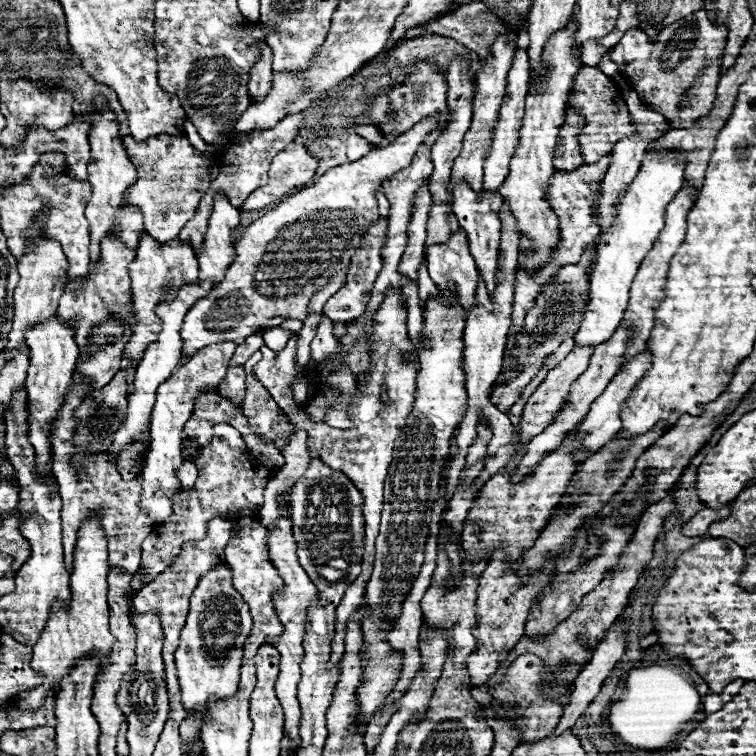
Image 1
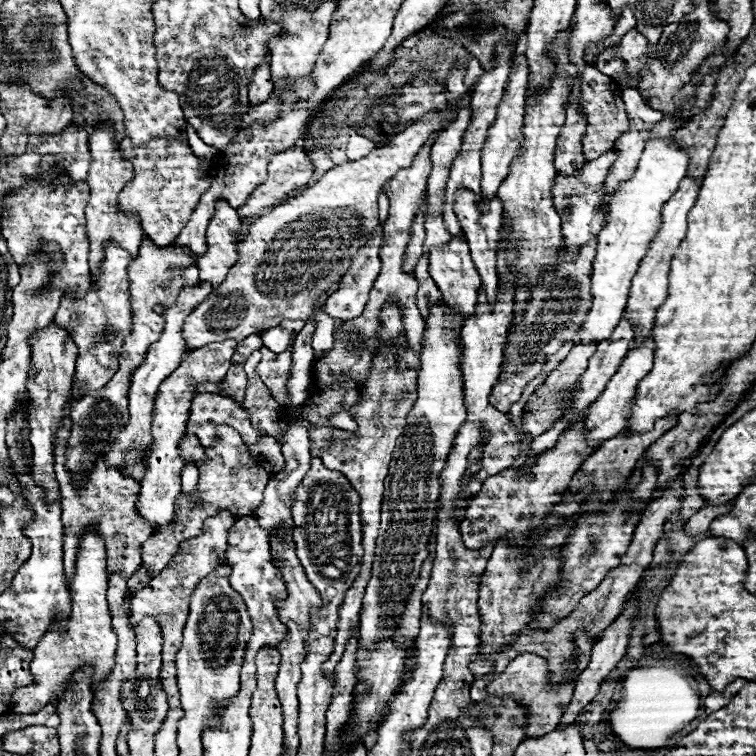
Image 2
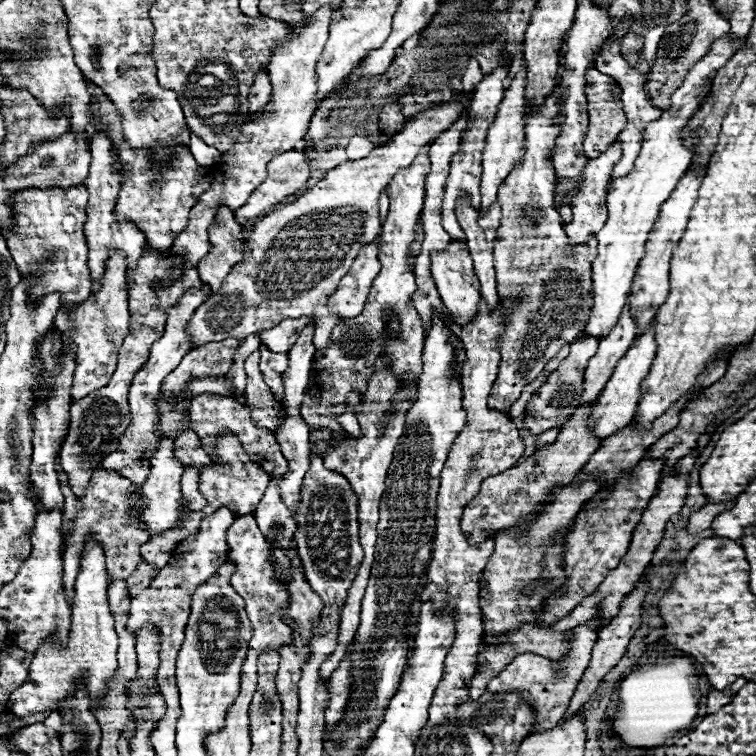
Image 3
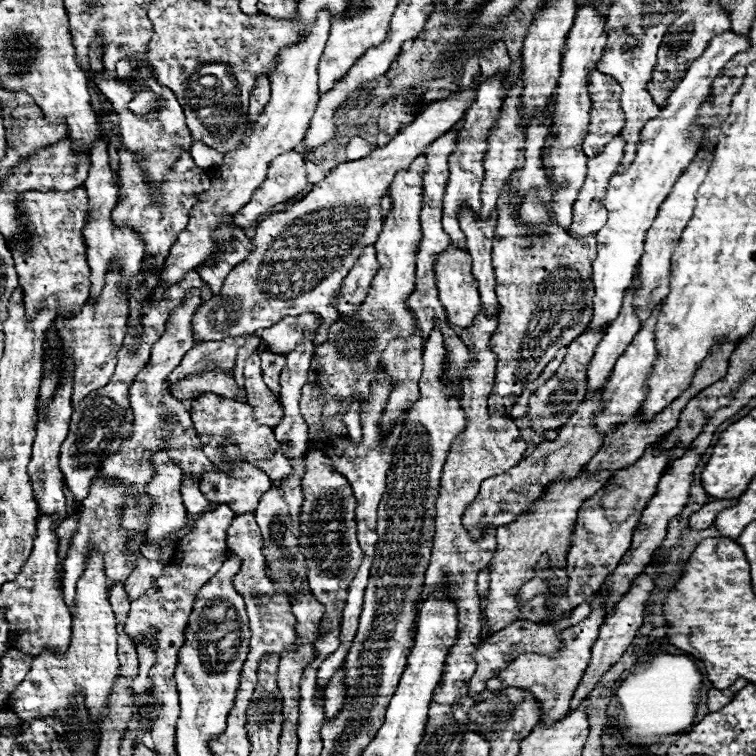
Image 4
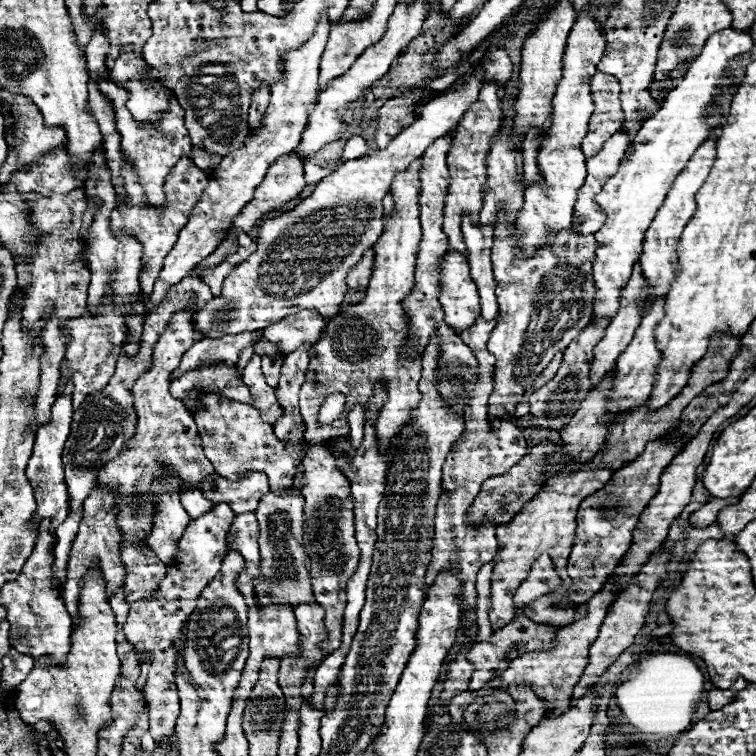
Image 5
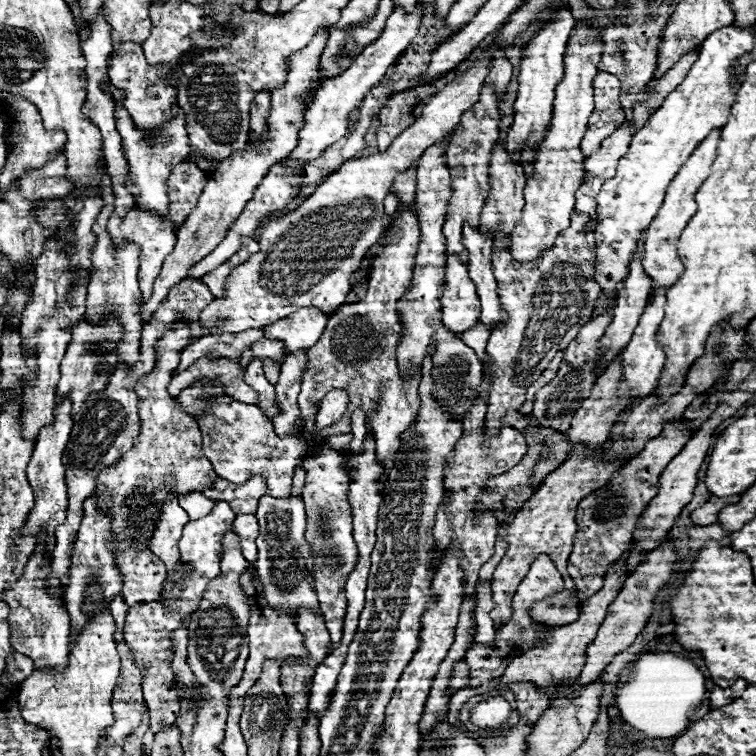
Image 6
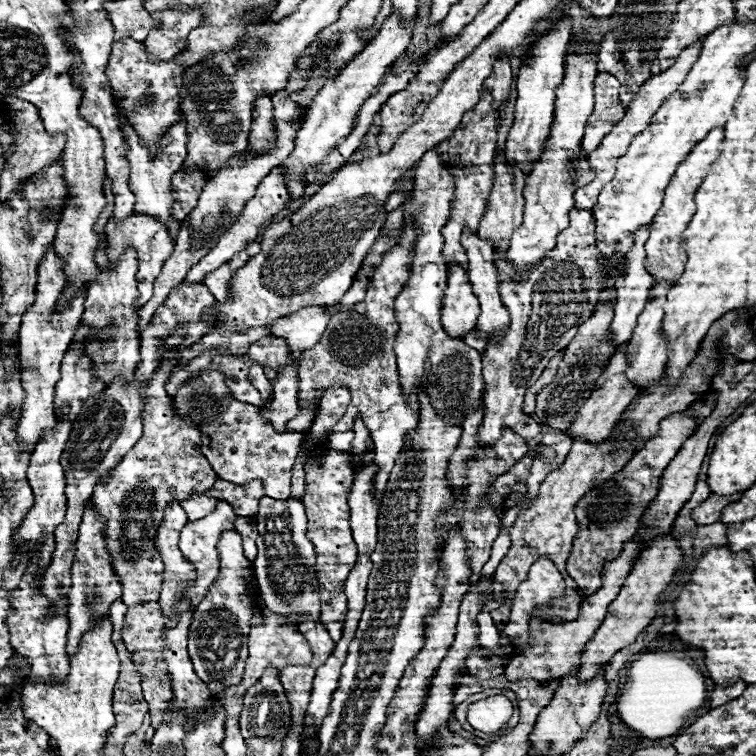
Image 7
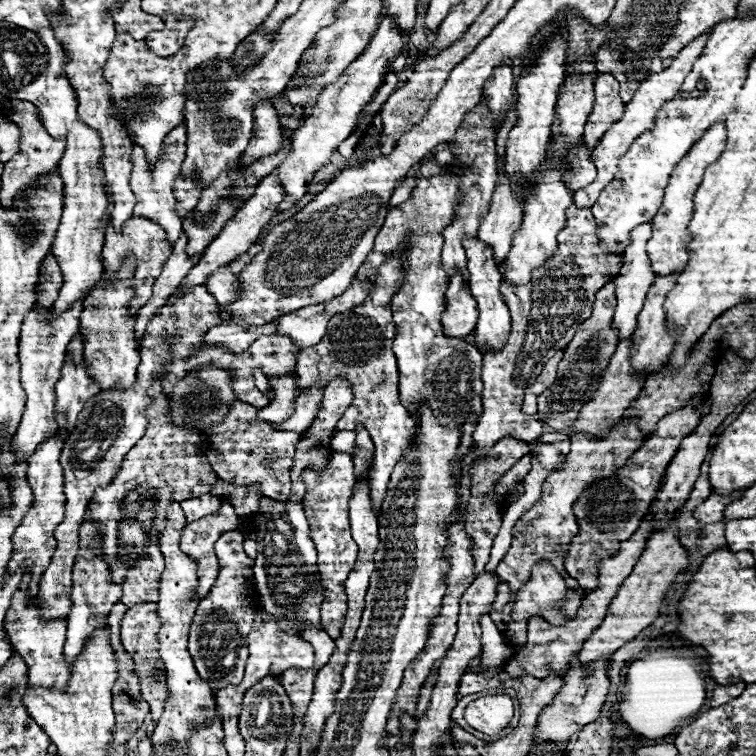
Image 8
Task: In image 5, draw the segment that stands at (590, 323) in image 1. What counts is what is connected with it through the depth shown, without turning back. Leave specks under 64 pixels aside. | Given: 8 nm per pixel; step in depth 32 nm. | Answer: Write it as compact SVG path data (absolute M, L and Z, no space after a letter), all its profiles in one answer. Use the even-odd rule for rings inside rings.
M726 28L710 36L702 54L690 64L684 80L672 92L668 92L658 114L642 124L634 140L634 152L630 160L620 162L618 174L614 174L600 192L600 196L596 196L596 202L602 206L608 218L604 226L594 234L598 242L594 260L594 284L598 288L594 304L594 322L602 318L612 320L612 316L616 316L620 308L620 288L624 288L624 284L628 284L632 276L632 266L642 254L644 234L650 228L660 204L664 202L672 180L676 180L676 176L684 170L684 164L688 164L696 148L706 140L708 128L714 128L724 122L718 112L704 118L702 110L714 104L718 96L716 82L726 76L726 64L734 56L744 54L750 48L750 32L736 32L732 28Z

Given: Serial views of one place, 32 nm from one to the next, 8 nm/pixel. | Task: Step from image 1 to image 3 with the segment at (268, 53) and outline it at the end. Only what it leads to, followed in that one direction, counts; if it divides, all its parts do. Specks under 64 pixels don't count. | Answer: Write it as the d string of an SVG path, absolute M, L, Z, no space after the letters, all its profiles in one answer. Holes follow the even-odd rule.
M260 70L256 74L256 80L254 80L254 84L250 88L250 96L248 96L248 100L250 100L250 112L256 112L260 106L268 104L270 96L272 96L272 84L270 84L268 70Z

